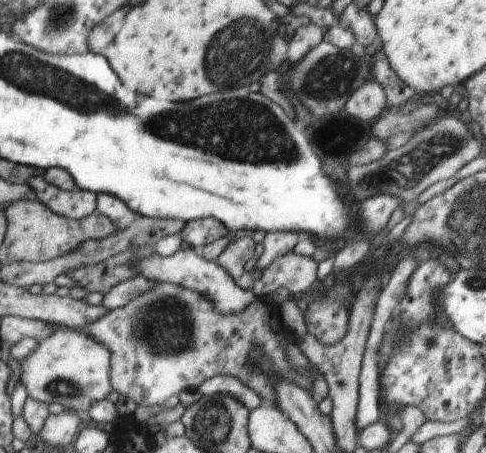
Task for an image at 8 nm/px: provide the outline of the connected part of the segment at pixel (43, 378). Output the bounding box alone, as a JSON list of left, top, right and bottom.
[17,327,114,416]

